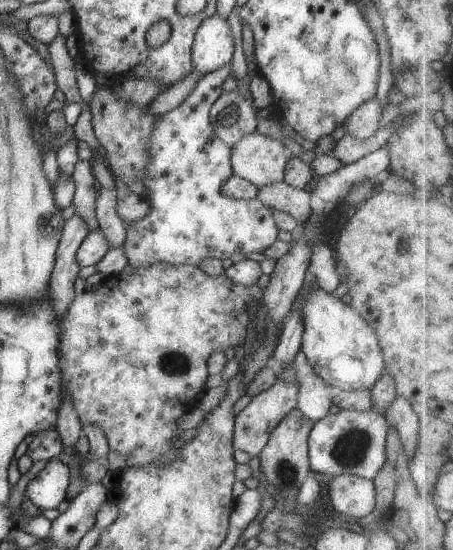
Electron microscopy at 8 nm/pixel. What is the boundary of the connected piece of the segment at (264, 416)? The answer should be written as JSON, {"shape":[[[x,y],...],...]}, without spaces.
{"shape":[[[276,379],[275,383],[265,389],[263,393],[257,393],[251,397],[251,401],[235,414],[235,427],[233,427],[233,448],[249,454],[249,456],[258,456],[259,451],[263,449],[269,439],[272,429],[277,427],[277,423],[295,408],[297,400],[298,385],[287,383]]]}

